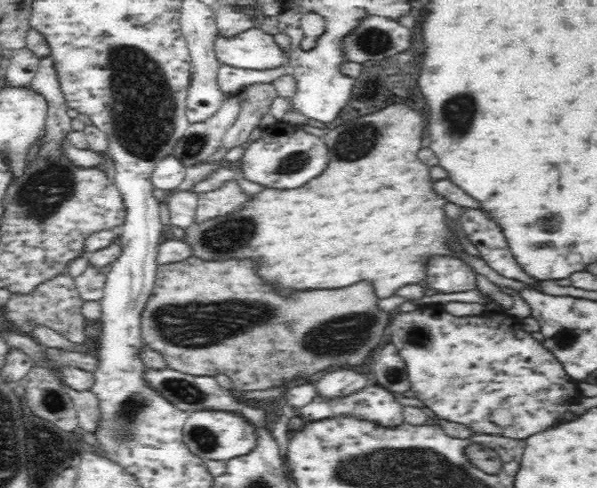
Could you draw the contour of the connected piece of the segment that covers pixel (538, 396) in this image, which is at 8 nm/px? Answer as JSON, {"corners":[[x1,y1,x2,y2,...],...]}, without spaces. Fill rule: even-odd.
{"corners":[[412,307,407,312,394,311,386,325,385,342,395,346,405,364,410,389,436,417,467,426,472,432,523,439,551,427,553,419,565,413,567,405,575,403,581,393,577,381,567,377,557,357,521,329,523,321,520,318,493,321,493,317,455,317,439,307]]}

